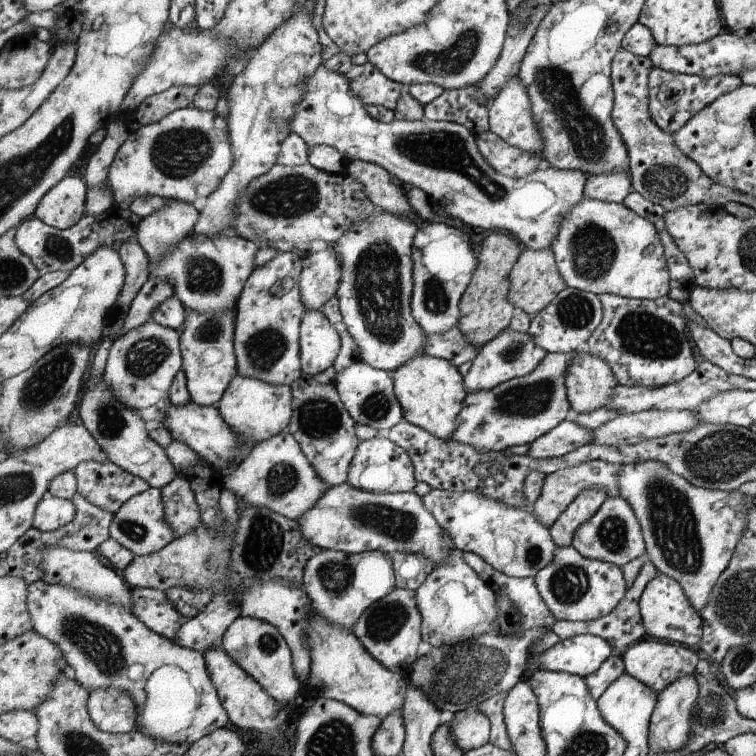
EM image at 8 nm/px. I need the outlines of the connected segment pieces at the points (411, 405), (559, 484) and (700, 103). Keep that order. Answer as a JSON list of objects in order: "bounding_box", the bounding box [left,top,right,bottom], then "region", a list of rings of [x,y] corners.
[{"bounding_box":[393,354,469,441],"region":[[[423,354],[405,364],[401,369],[397,368],[393,372],[395,383],[395,394],[398,396],[402,409],[405,412],[404,418],[409,422],[427,430],[431,436],[441,438],[441,440],[451,441],[455,431],[458,430],[459,412],[463,410],[463,404],[466,402],[469,390],[464,384],[464,376],[457,370],[450,360],[434,357],[433,355]]]},{"bounding_box":[531,459,623,528],"region":[[[601,459],[583,462],[583,464],[577,464],[577,466],[552,472],[546,478],[541,496],[539,496],[531,511],[535,513],[535,516],[538,516],[541,524],[551,528],[561,518],[561,514],[570,507],[577,495],[581,494],[586,488],[603,486],[603,488],[607,488],[609,496],[621,495],[621,492],[619,492],[619,476],[621,476],[621,472],[623,472],[621,465]]]},{"bounding_box":[650,71,744,133],"region":[[[671,71],[671,80],[669,82],[664,81],[659,84],[661,82],[659,78],[661,76],[655,74],[653,76],[655,84],[650,83],[650,110],[655,124],[658,124],[659,128],[662,128],[667,133],[679,132],[706,106],[713,104],[721,95],[737,90],[737,88],[741,88],[741,85],[744,84],[741,77],[731,74],[719,74],[705,80],[701,76],[674,73]]]}]

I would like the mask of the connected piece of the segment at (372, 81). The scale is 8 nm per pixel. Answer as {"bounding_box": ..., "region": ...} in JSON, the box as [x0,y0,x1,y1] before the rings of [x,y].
{"bounding_box":[324,52,407,111],"region":[[[339,52],[324,63],[325,68],[346,76],[350,80],[351,90],[366,105],[381,105],[395,111],[407,87],[391,80],[378,66],[368,61],[363,65],[350,63],[349,56],[345,53]]]}

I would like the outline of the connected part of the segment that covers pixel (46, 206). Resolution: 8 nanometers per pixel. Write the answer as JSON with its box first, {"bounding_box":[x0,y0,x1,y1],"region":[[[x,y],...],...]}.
{"bounding_box":[35,174,88,228],"region":[[[70,174],[47,192],[35,216],[57,228],[71,228],[86,215],[88,192],[84,177]]]}

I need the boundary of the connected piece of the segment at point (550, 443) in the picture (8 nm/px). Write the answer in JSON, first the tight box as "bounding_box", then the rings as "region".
{"bounding_box":[528,419,593,460],"region":[[[569,419],[535,440],[529,446],[528,455],[537,460],[563,456],[583,445],[589,445],[591,440],[593,440],[593,430],[579,426]]]}

